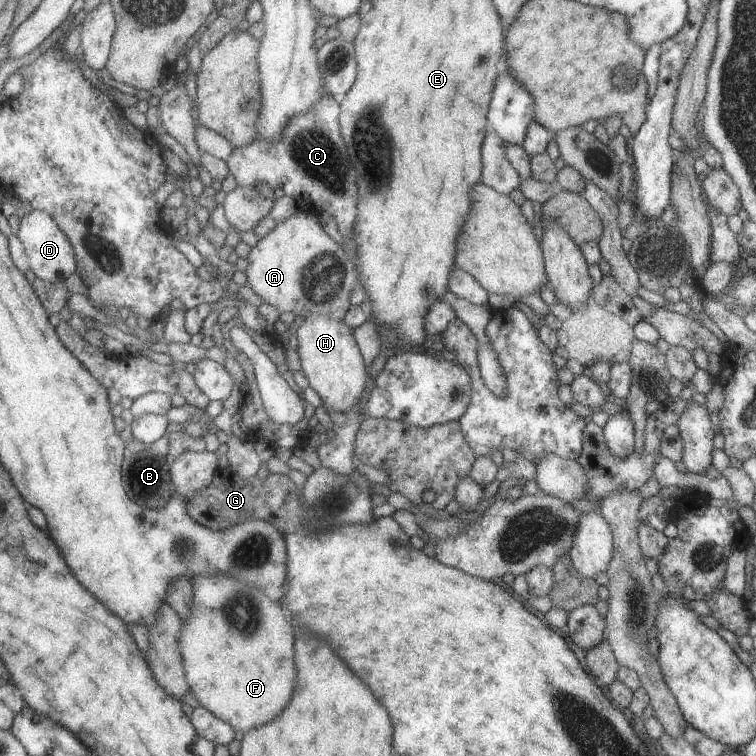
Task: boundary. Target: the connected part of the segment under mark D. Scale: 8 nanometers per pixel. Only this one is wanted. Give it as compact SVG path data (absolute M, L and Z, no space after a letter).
M33 209L26 213L17 236L25 248L29 268L37 277L52 283L63 283L73 272L78 272L79 265L72 239L47 211Z

